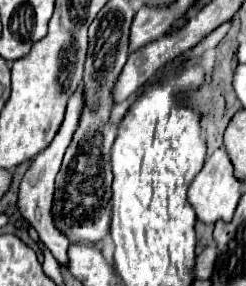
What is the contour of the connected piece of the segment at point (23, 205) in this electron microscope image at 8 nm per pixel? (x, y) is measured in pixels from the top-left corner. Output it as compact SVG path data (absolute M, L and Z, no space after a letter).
M79 84L75 94L69 98L69 104L67 104L67 110L65 110L65 118L63 118L63 124L57 132L57 136L53 138L53 142L45 148L45 152L39 152L31 164L31 168L25 172L23 176L23 182L19 186L19 210L23 214L25 220L29 220L33 224L33 228L37 230L39 238L47 244L47 248L53 252L55 260L59 264L65 266L65 260L67 260L67 246L69 246L69 240L65 238L65 234L55 226L55 218L53 218L53 196L55 196L55 176L59 174L61 170L61 162L63 162L63 156L65 156L65 150L69 148L71 144L71 138L73 138L73 132L77 130L77 124L79 124L79 118L81 118L81 112L85 108L85 86Z

